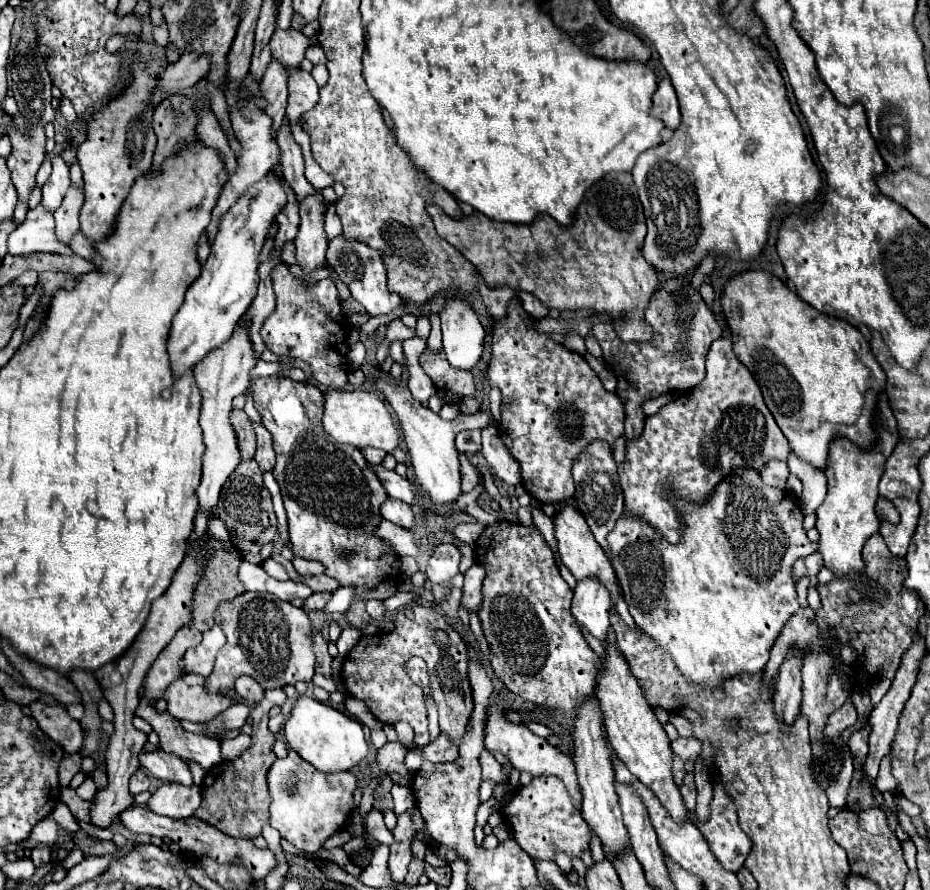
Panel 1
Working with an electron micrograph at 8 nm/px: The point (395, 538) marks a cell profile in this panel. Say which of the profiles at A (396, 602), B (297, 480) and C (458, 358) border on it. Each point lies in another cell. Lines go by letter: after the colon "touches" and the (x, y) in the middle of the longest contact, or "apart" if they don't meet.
A: apart
B: touches (374, 531)
C: apart

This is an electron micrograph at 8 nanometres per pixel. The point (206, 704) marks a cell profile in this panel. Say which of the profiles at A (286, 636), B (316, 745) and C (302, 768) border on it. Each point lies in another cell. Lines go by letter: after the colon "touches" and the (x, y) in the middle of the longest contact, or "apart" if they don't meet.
A: touches (213, 692)
B: apart
C: apart

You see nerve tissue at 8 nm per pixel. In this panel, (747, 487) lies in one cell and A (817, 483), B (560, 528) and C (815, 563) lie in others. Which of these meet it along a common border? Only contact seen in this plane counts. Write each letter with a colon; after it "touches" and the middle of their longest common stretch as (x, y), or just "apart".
A: touches (800, 506)
B: touches (614, 572)
C: touches (792, 571)

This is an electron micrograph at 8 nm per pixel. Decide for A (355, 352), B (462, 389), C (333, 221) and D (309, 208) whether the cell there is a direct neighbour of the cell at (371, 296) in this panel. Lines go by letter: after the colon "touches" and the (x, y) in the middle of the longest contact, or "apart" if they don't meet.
A: apart
B: apart
C: touches (335, 236)
D: touches (325, 253)

